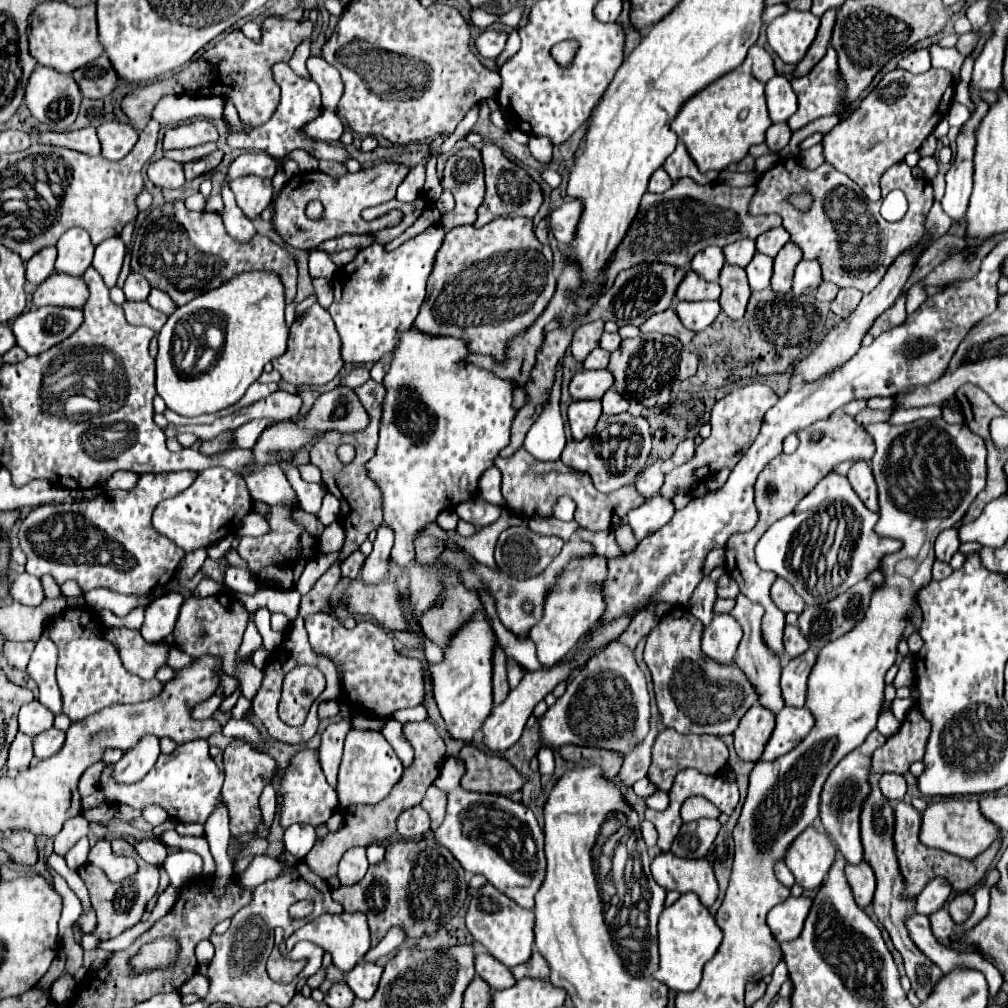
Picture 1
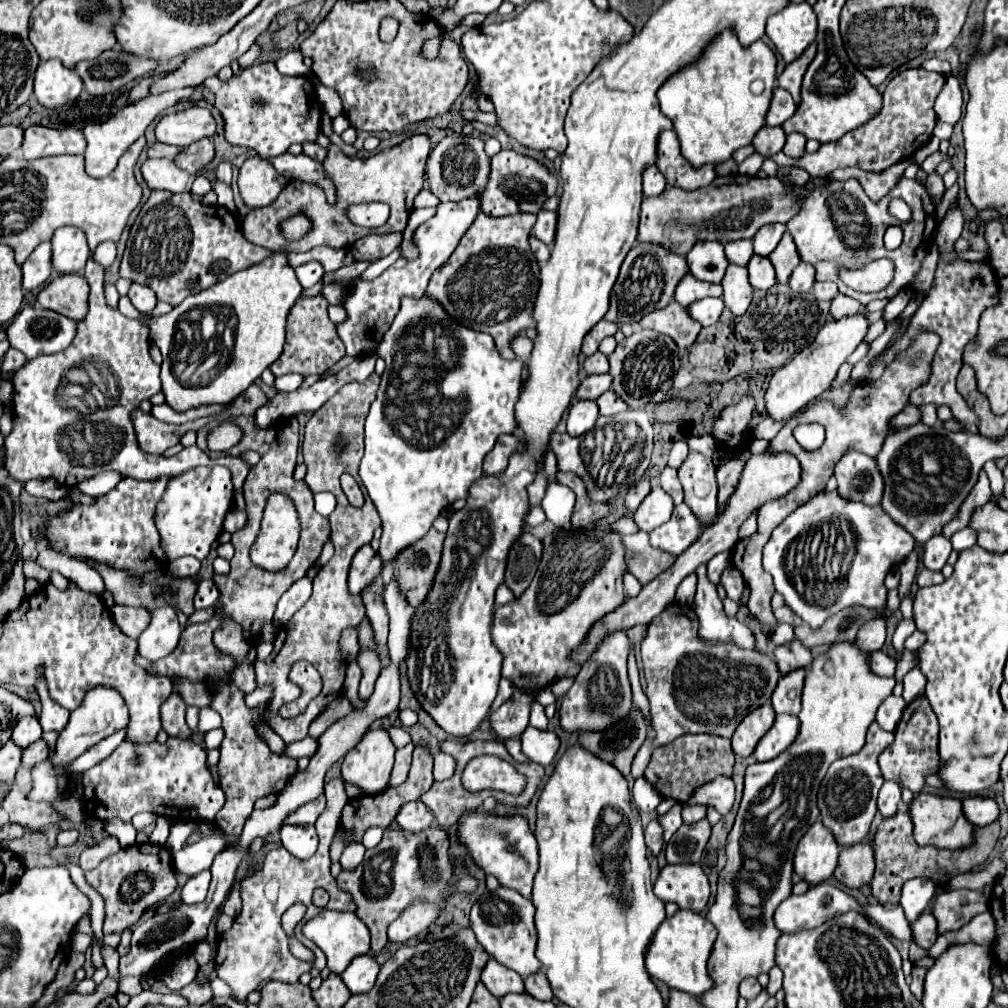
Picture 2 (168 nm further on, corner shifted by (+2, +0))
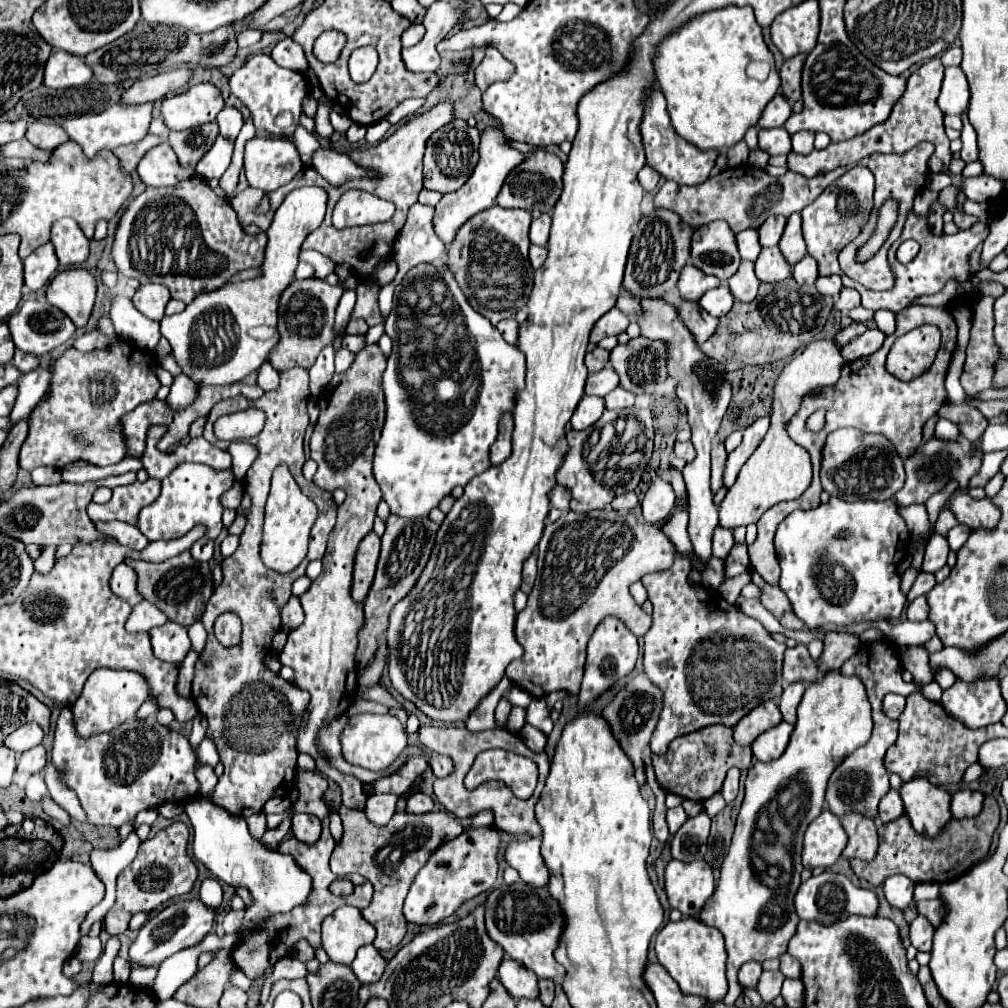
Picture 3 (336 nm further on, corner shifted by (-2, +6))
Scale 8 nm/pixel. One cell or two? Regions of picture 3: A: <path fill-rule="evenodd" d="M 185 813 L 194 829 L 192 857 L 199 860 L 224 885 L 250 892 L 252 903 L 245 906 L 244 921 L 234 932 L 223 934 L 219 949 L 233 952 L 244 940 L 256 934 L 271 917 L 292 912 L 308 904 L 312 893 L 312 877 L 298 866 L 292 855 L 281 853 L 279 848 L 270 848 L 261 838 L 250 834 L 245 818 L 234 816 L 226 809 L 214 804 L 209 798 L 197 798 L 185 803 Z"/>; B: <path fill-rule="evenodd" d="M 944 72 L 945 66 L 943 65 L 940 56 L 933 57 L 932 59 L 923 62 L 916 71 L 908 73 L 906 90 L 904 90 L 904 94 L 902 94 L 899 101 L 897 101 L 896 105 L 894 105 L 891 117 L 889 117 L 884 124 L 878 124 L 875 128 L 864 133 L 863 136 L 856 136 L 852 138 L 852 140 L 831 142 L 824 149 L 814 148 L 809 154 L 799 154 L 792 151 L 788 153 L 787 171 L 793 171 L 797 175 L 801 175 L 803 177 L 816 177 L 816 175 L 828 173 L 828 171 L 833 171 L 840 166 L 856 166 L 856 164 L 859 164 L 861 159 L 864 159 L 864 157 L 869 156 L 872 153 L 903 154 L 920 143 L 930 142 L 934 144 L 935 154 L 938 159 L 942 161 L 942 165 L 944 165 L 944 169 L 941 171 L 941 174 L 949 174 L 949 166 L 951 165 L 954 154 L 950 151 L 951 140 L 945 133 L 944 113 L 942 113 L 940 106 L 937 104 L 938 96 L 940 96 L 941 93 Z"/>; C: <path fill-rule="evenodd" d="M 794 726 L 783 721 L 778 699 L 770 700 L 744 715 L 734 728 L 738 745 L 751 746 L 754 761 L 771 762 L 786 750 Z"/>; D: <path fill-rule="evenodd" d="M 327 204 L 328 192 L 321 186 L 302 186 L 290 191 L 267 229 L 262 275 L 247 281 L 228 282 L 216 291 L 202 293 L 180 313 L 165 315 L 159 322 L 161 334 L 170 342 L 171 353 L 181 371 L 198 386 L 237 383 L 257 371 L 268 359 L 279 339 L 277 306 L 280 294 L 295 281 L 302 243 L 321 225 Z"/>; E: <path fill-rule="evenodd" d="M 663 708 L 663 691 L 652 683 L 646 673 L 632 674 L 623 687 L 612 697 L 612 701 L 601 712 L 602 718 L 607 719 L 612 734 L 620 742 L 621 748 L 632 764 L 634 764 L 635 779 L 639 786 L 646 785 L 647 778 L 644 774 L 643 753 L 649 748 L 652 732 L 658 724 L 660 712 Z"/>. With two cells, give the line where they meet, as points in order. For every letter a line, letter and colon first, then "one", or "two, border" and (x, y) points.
A: one
B: one
C: two, border (782, 720), (768, 730), (764, 730), (751, 745)
D: one
E: one

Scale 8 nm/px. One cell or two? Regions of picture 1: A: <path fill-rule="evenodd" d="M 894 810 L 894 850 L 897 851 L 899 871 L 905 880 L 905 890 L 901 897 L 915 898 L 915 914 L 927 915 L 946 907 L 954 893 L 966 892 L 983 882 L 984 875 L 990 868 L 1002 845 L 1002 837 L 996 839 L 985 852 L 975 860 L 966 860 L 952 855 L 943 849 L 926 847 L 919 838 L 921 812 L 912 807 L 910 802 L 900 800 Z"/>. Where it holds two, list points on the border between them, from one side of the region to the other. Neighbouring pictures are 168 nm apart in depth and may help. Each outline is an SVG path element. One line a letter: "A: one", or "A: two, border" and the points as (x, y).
A: two, border (954, 892), (951, 885), (943, 877), (934, 877), (914, 897)

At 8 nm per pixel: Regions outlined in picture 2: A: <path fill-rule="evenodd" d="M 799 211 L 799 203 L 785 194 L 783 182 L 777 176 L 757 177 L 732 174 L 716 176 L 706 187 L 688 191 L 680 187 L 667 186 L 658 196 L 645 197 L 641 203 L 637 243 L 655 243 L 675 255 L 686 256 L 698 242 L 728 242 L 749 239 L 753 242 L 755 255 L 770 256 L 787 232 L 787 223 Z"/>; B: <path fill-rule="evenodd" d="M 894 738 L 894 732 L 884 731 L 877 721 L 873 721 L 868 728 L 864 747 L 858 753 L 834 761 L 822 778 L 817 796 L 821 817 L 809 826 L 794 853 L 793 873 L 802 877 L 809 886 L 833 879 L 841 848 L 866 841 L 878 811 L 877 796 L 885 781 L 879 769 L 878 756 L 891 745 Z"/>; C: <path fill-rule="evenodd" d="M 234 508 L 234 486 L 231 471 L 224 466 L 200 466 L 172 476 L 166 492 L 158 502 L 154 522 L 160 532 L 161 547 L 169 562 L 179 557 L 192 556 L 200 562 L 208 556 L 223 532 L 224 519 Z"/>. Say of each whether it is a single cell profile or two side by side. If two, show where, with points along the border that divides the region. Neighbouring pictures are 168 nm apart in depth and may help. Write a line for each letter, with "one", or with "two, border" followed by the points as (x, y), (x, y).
A: two, border (786, 224), (780, 222), (764, 224), (753, 235), (752, 239)
B: two, border (820, 819), (831, 834), (840, 848)
C: one

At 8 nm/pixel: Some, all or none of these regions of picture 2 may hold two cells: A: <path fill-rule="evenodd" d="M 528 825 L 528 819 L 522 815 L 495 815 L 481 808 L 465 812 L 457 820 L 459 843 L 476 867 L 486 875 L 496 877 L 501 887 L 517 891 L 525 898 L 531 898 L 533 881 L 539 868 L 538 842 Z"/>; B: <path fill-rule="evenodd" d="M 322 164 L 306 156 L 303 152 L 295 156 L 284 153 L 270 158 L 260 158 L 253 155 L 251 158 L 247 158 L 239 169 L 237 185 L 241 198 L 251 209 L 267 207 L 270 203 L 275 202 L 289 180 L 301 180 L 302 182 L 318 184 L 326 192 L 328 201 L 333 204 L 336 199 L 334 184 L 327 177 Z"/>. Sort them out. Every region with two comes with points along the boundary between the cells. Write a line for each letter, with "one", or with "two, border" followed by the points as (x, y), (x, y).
A: one
B: two, border (267, 158), (276, 170), (287, 181)

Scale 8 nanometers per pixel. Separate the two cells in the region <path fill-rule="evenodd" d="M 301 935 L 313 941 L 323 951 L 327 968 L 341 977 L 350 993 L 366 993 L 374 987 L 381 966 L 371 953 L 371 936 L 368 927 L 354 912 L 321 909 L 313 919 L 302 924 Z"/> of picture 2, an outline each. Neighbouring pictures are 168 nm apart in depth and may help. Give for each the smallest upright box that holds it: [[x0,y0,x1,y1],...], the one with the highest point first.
[[301,909,371,975],[339,953,381,993]]

